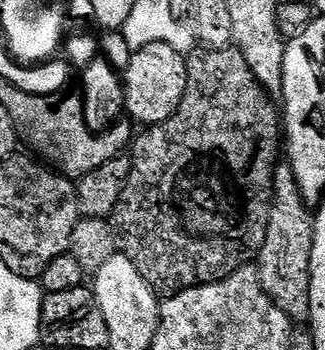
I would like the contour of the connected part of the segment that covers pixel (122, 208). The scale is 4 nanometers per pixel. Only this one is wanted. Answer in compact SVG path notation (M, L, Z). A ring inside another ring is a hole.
M208 48L205 53L195 51L187 57L187 86L181 99L179 109L167 121L142 130L143 134L136 136L133 148L130 150L132 173L123 189L121 199L109 220L115 228L117 249L122 256L127 257L141 271L143 278L154 287L156 294L174 295L186 289L195 289L199 285L211 285L215 281L223 281L229 275L236 273L242 265L250 265L258 258L261 247L265 243L265 235L269 227L271 200L273 199L273 179L275 166L281 157L281 113L273 102L272 94L257 83L253 71L249 71L249 63L245 63L245 55L237 48Z

